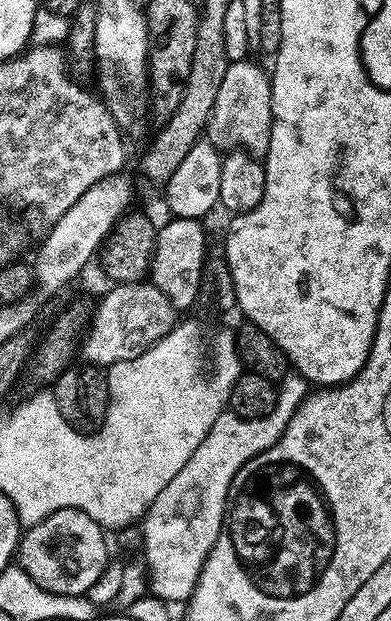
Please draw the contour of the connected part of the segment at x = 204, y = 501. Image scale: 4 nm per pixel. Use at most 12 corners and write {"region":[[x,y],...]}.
{"region":[[292,369],[260,419],[224,412],[142,523],[149,590],[189,602],[232,481],[309,394]]}

